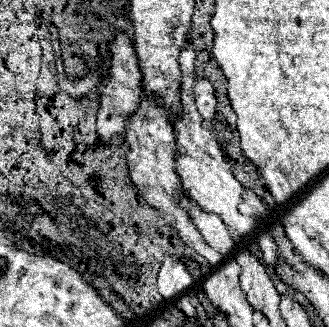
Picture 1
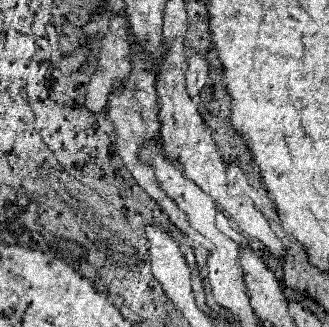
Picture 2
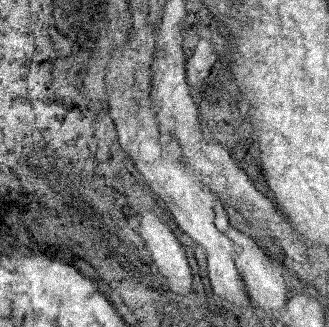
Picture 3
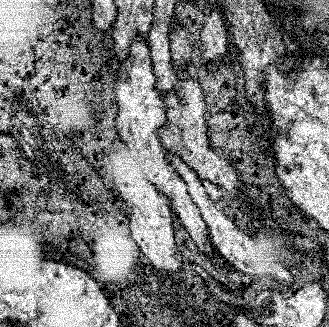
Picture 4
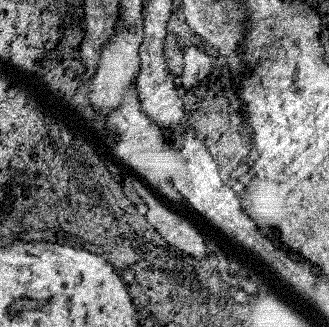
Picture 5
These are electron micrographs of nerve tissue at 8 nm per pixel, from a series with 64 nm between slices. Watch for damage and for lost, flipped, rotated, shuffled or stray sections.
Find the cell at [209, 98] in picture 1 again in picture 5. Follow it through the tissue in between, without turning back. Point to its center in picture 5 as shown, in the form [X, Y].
[199, 64]

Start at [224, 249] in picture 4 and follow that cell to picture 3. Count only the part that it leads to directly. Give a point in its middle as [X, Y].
[265, 284]

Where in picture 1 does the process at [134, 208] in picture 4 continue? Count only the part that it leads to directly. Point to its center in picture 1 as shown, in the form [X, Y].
[175, 283]

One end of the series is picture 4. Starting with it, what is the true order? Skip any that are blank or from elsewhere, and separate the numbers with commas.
4, 5, 3, 2, 1

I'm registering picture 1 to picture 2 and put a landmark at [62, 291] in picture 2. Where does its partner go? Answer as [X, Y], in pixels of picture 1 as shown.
[73, 306]

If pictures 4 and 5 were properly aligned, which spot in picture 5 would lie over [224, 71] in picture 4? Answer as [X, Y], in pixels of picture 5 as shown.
[214, 85]

